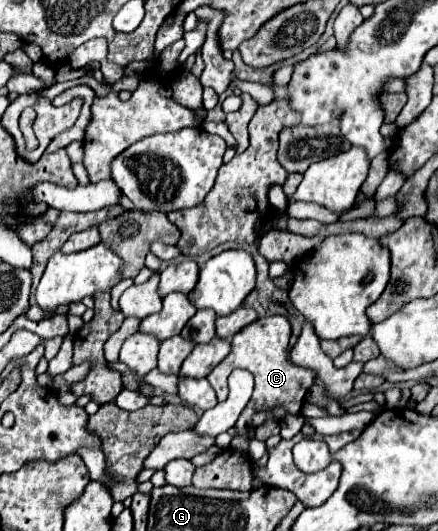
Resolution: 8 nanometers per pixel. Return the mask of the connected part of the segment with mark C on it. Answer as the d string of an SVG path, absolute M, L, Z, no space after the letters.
M284 315L262 317L256 323L250 323L240 333L234 335L230 355L222 363L218 363L210 371L210 375L206 377L210 381L210 385L214 387L218 401L224 401L226 395L228 395L226 379L234 369L240 367L240 369L246 369L254 375L254 383L256 383L254 393L252 393L252 399L250 399L246 411L242 413L240 421L236 423L236 429L240 431L240 435L236 435L232 439L230 447L244 449L244 453L248 453L248 439L242 433L250 431L250 429L256 429L266 419L282 419L286 413L298 413L306 393L314 385L316 373L308 367L298 367L290 361L290 353L288 353L290 335L292 335L292 327L290 327L290 321Z

